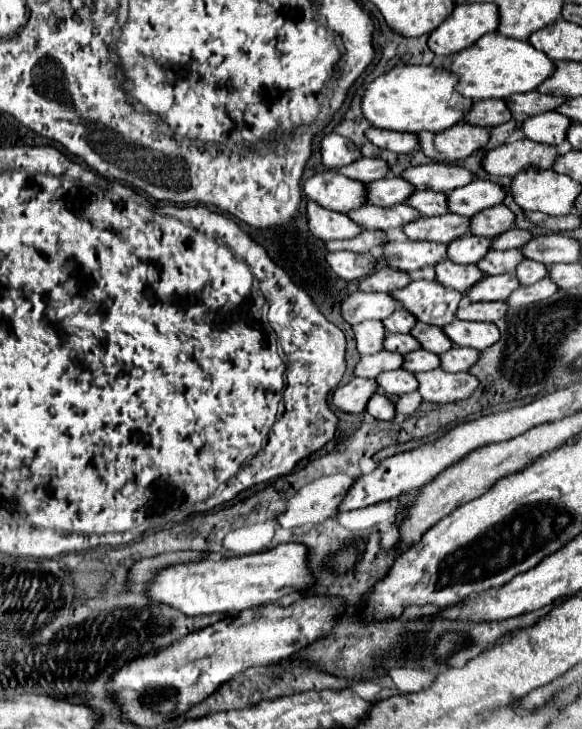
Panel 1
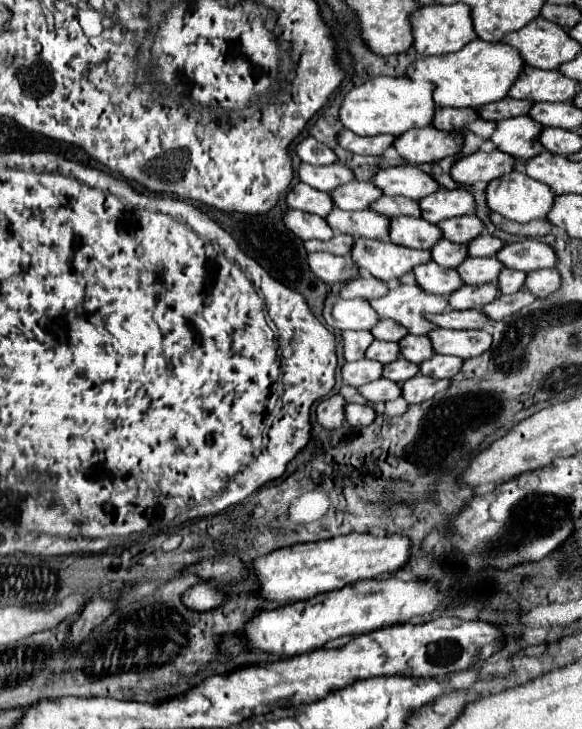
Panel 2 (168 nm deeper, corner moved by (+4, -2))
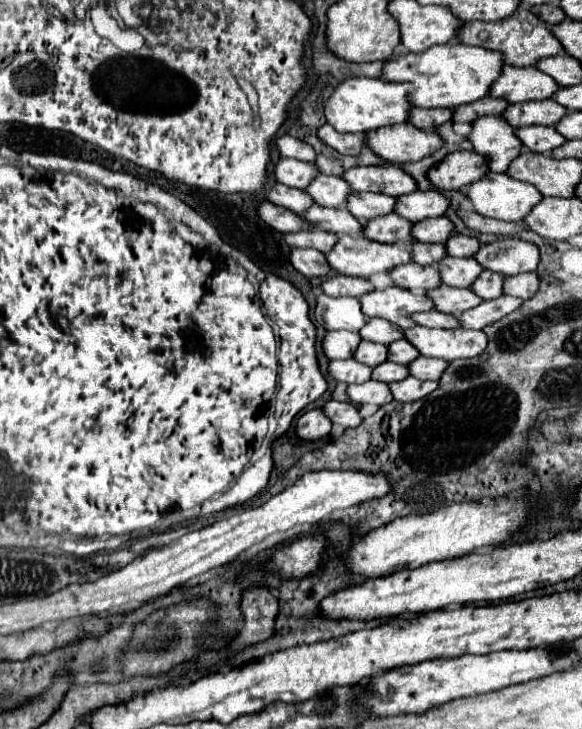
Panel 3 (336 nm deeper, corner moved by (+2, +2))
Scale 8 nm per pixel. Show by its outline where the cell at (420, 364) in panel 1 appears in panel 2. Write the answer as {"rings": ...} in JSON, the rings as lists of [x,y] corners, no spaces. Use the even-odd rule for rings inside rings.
{"rings":[[[396,359],[388,365],[384,365],[382,377],[390,379],[390,381],[396,381],[396,383],[404,383],[406,379],[412,379],[416,373],[418,373],[418,365],[408,363],[406,359]]]}

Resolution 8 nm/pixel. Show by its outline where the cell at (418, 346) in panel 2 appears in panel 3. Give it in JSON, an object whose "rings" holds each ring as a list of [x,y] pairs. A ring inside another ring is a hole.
{"rings":[[[398,339],[394,343],[388,345],[388,361],[394,361],[394,363],[402,363],[402,365],[408,365],[412,363],[418,355],[418,349],[414,345],[410,345],[408,339]]]}

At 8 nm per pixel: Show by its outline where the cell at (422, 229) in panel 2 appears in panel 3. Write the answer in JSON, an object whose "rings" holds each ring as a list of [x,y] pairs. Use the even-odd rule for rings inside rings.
{"rings":[[[390,213],[384,217],[370,219],[364,227],[364,235],[368,239],[374,239],[380,243],[404,243],[404,245],[412,247],[414,237],[410,237],[410,227],[412,227],[412,223],[408,219],[402,219],[400,215]]]}

